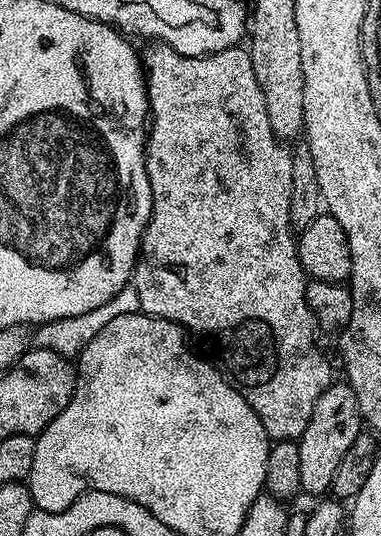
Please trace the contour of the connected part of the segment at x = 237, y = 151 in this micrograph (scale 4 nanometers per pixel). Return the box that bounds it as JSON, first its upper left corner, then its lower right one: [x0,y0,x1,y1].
[130,42,333,442]

